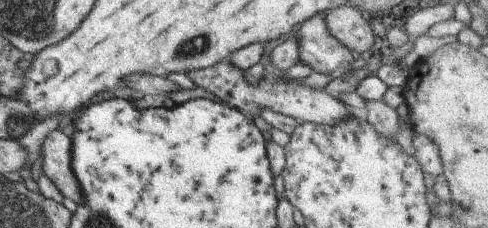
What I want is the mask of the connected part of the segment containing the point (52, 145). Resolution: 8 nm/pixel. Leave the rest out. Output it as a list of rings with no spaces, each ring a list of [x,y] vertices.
[[[50,131],[46,135],[39,156],[44,174],[64,196],[76,204],[82,204],[81,189],[70,167],[71,141],[62,131]]]

